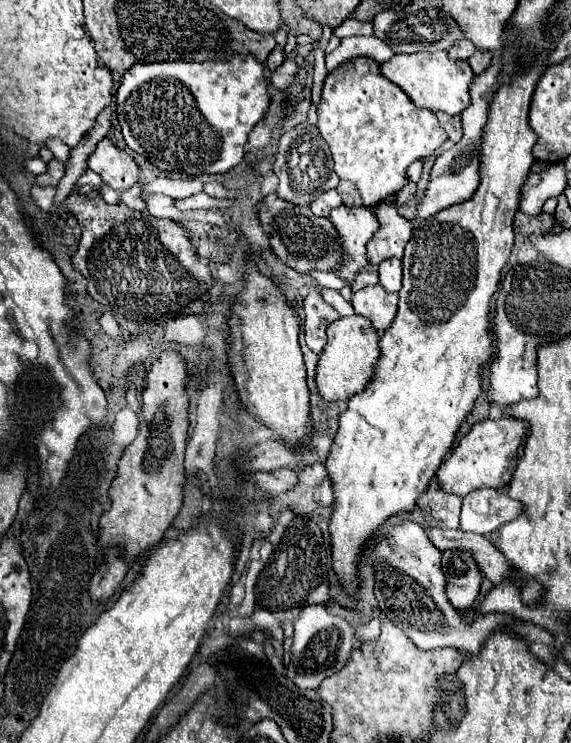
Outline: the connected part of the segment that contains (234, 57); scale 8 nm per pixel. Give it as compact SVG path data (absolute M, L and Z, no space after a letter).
M227 54L211 62L135 64L117 90L117 120L125 144L165 172L223 174L237 166L253 126L269 108L269 78L253 54Z

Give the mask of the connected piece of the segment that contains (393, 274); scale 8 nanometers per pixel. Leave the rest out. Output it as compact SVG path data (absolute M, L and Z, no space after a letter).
M387 258L379 264L379 283L387 292L397 293L402 288L402 260Z

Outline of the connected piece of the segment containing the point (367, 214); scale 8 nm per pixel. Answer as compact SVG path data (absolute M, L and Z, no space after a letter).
M365 206L335 208L329 220L339 234L341 248L343 248L343 262L333 272L349 284L361 270L371 266L367 252L365 252L365 244L377 232L379 222L377 222L377 216Z

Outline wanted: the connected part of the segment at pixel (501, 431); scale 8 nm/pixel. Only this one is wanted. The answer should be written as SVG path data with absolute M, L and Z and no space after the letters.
M507 416L487 418L473 424L473 428L459 440L455 448L451 448L449 456L439 466L435 474L435 484L445 494L455 494L459 498L465 498L469 492L479 488L505 488L511 480L517 460L521 458L527 432L529 426L525 426L523 420Z

